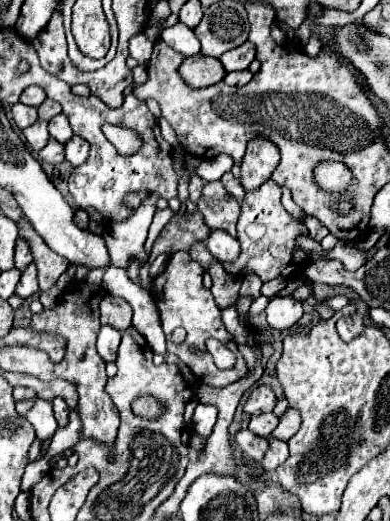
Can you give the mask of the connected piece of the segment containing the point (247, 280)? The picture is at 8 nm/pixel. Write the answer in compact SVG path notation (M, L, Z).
M254 272L244 274L244 282L242 282L242 288L240 288L240 296L258 298L260 296L260 288L262 288L262 280Z

